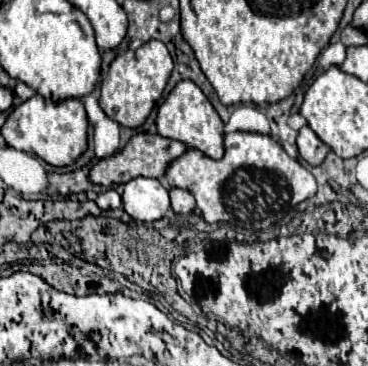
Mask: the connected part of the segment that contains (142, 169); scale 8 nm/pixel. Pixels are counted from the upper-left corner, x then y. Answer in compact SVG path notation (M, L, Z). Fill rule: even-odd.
M137 133L129 139L129 143L117 151L115 155L111 157L105 157L105 159L99 159L91 173L89 173L89 179L97 185L103 185L103 187L113 187L113 185L121 185L121 183L127 183L135 177L155 177L155 179L161 179L167 171L167 167L177 159L181 157L183 153L187 151L185 143L181 141L175 141L175 139L167 139L167 137L161 137L161 135L151 135L151 133Z

